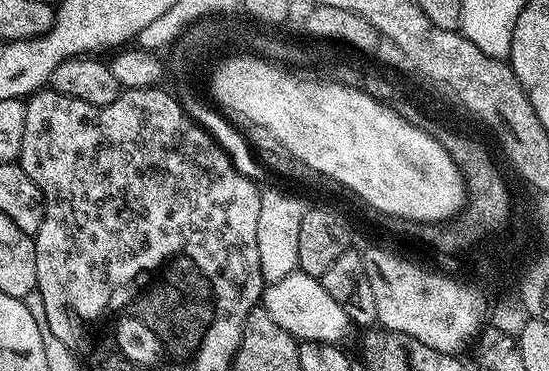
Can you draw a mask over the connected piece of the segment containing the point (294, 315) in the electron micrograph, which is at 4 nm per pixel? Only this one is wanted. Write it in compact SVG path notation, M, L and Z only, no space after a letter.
M294 272L281 280L270 283L264 289L261 299L261 308L285 328L297 340L304 342L329 342L332 344L342 343L346 336L349 323L345 312L341 312L341 304L325 292L320 279L309 276L302 272Z

